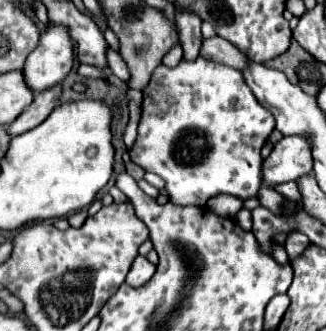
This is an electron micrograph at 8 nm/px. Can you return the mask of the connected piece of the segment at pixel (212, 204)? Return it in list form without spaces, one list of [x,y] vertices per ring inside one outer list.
[[[217,195],[215,199],[207,201],[207,207],[215,213],[227,215],[227,217],[235,217],[235,213],[243,207],[243,201],[231,197],[231,195]]]

